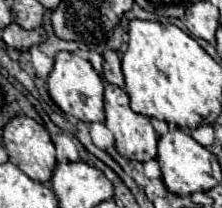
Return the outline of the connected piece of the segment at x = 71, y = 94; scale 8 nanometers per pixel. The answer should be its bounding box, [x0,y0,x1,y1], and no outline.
[47,51,105,121]

